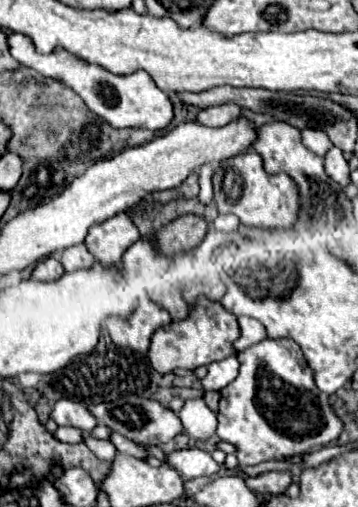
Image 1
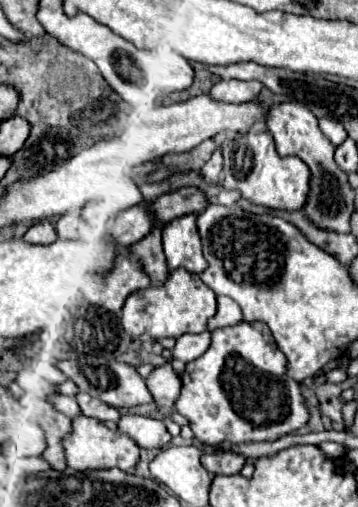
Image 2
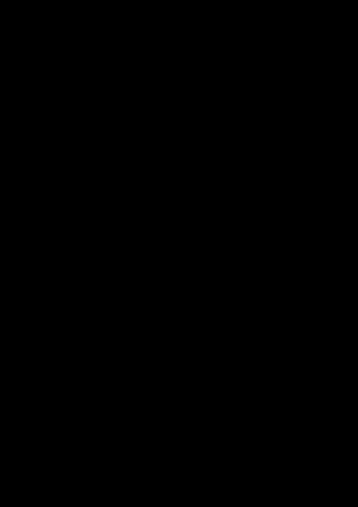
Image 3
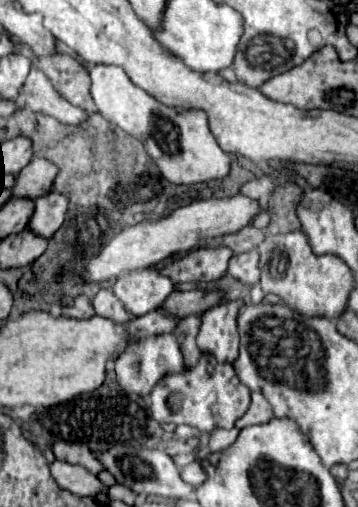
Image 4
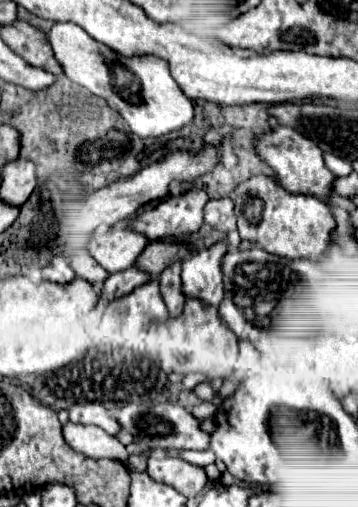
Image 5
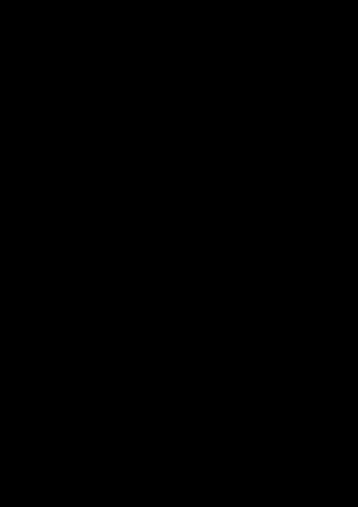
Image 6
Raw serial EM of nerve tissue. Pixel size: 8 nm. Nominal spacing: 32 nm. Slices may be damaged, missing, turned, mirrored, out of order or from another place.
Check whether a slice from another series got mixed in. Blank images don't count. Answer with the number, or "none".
none

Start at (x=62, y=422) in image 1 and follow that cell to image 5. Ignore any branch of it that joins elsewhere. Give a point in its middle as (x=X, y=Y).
(x=94, y=414)

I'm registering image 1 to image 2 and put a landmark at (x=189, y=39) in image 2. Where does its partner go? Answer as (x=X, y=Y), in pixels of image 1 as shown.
(x=165, y=73)

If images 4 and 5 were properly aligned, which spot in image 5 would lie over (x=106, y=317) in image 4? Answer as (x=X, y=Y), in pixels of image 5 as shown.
(x=87, y=276)

